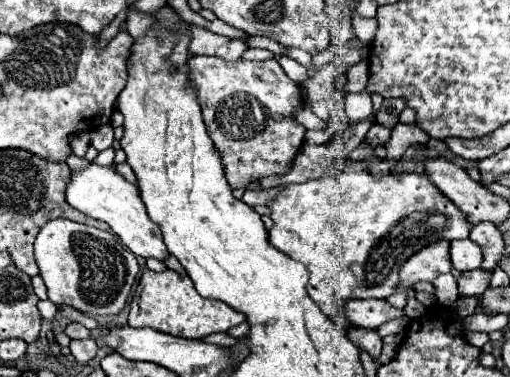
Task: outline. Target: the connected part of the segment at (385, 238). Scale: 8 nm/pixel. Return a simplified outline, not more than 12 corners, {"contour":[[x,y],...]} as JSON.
{"contour":[[370,163],[278,189],[270,243],[344,299],[384,299],[472,227],[420,173]]}

